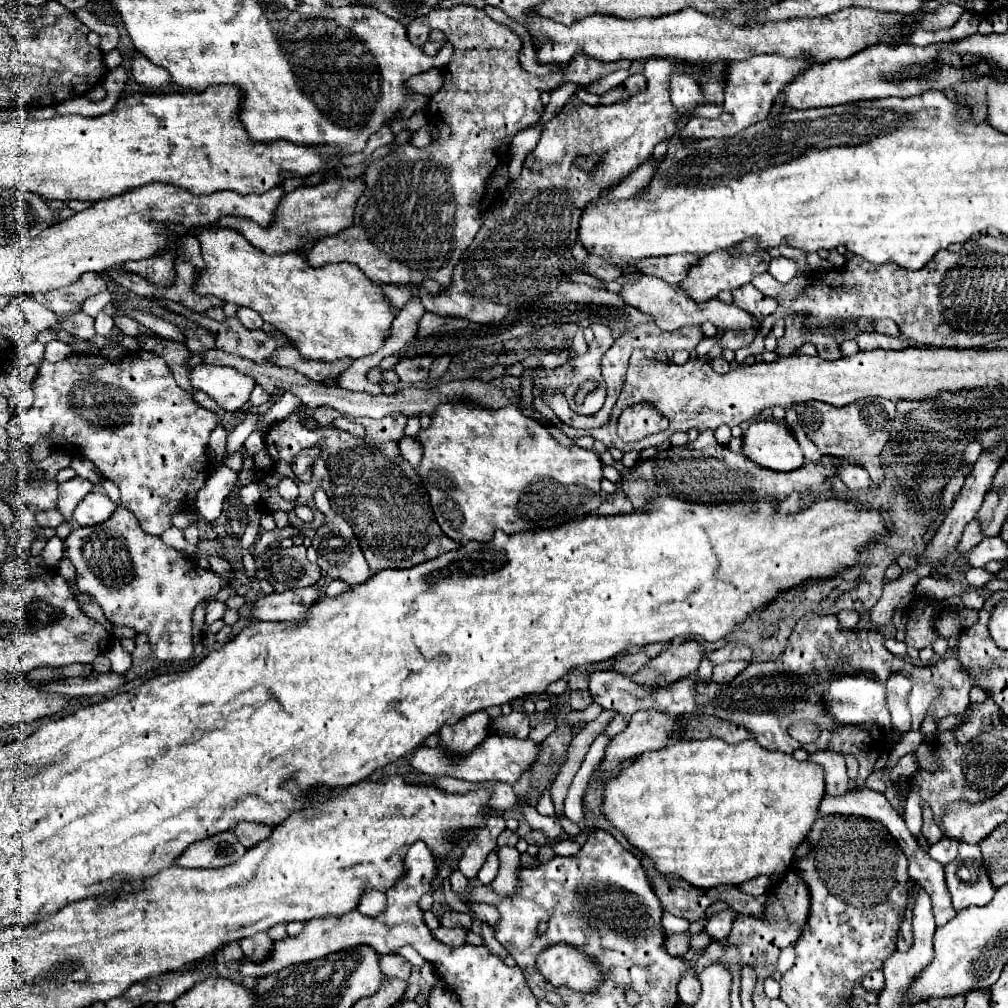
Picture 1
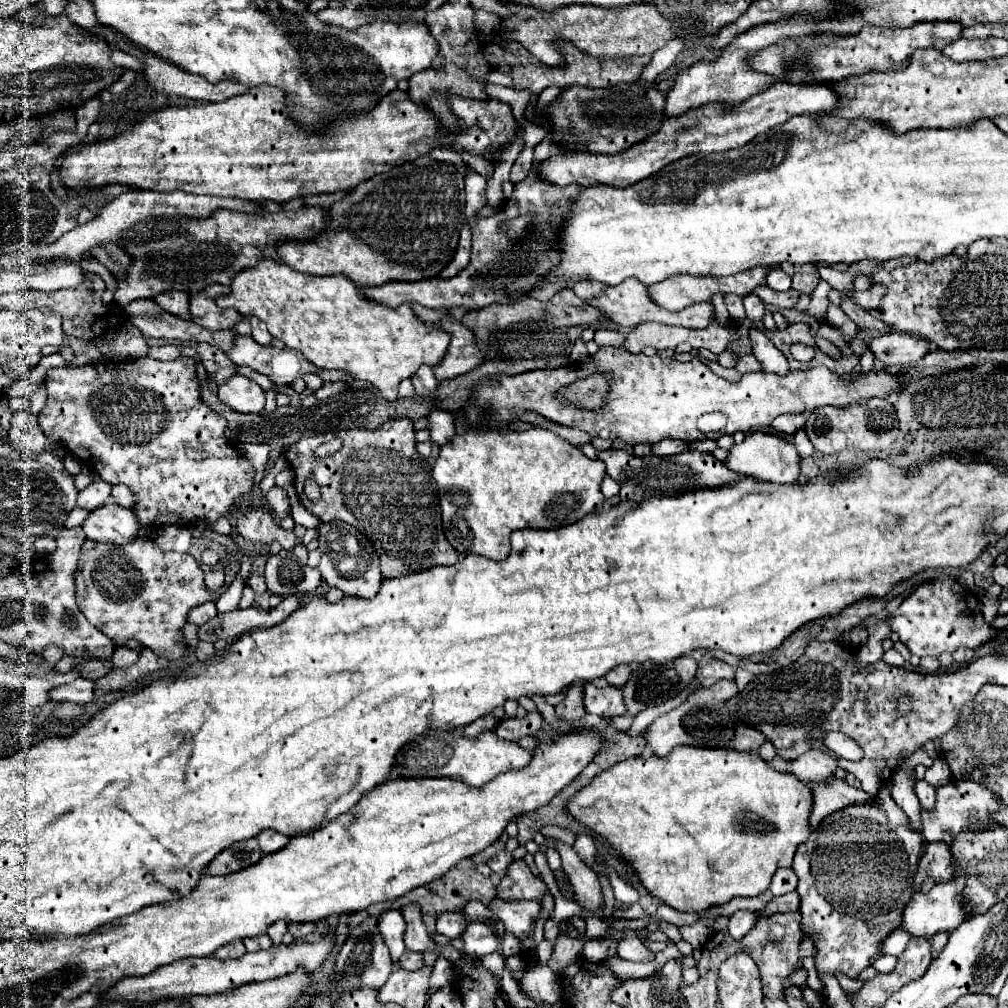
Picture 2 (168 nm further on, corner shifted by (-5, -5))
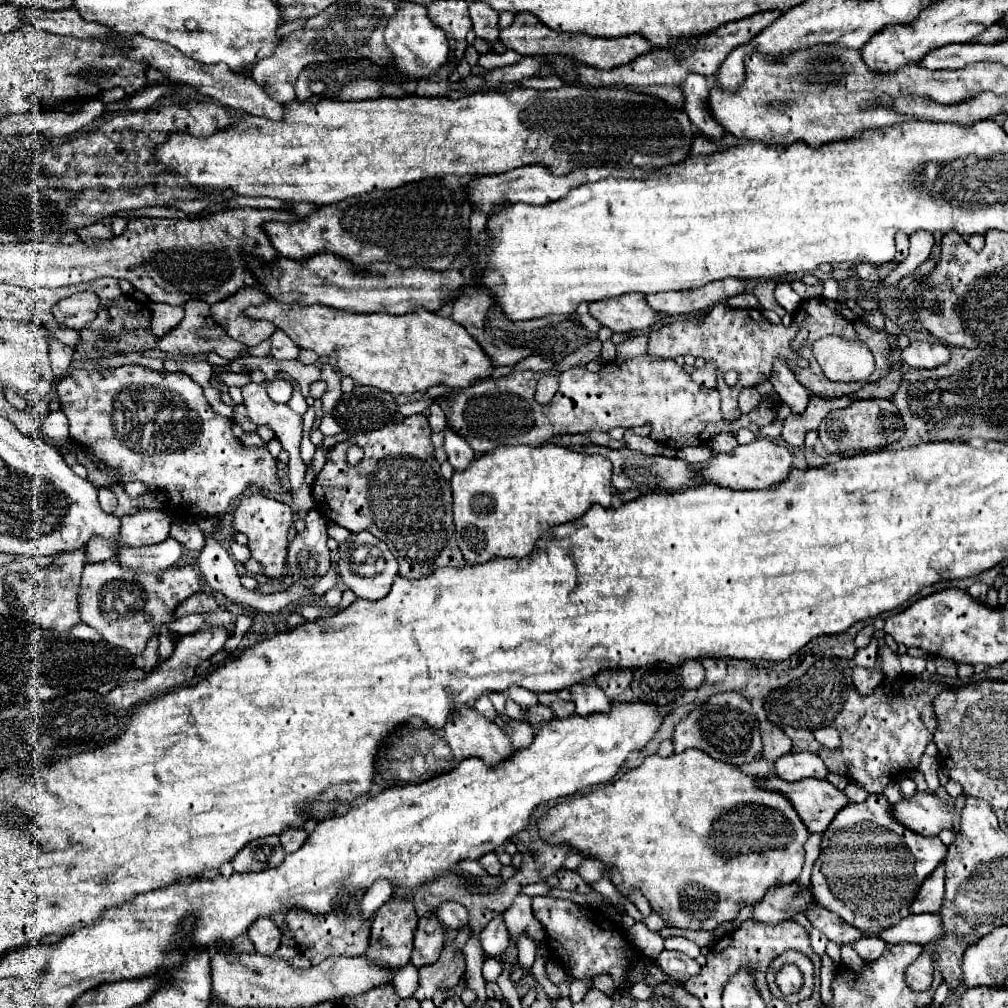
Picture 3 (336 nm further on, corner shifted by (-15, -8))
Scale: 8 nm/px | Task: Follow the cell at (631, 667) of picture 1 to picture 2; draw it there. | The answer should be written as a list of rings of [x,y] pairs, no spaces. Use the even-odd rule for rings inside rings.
[[[621,665],[621,667],[615,667],[613,671],[609,671],[609,673],[605,675],[605,679],[607,679],[607,683],[613,685],[613,687],[623,687],[625,681],[629,679],[629,675],[631,675],[629,665]]]

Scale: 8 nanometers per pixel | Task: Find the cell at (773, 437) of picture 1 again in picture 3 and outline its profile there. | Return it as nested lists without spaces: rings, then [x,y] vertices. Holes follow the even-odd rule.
[[[757,438],[751,444],[737,446],[729,454],[715,454],[707,468],[701,470],[705,482],[713,482],[719,486],[729,486],[737,490],[753,490],[753,488],[769,488],[773,484],[785,482],[793,468],[793,454],[785,446],[777,446],[771,440]]]

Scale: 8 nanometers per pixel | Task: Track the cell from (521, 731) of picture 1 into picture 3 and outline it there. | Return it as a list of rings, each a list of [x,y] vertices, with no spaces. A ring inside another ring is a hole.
[[[535,704],[535,706],[531,706],[531,708],[527,710],[527,716],[529,716],[529,724],[531,724],[535,730],[537,730],[541,724],[549,722],[551,718],[555,718],[553,710],[547,708],[547,706],[543,706],[543,704]]]

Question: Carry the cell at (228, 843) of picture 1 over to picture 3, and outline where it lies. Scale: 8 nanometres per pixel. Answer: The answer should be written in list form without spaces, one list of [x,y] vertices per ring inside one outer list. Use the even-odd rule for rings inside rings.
[[[271,836],[271,838],[259,838],[257,842],[249,842],[231,860],[231,866],[235,872],[259,872],[279,866],[283,858],[285,852],[281,848],[279,836]]]

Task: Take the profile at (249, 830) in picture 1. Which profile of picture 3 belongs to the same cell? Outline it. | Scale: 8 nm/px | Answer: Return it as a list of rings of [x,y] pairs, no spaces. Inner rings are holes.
[[[285,830],[279,838],[281,838],[281,846],[285,852],[297,852],[307,840],[307,836],[309,836],[307,830]]]

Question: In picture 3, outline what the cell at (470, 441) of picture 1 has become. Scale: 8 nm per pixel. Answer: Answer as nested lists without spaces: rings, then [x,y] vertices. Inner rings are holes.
[[[499,446],[491,454],[473,458],[467,470],[455,470],[453,488],[453,524],[459,550],[467,564],[487,562],[495,556],[525,558],[535,548],[535,540],[549,532],[551,526],[573,522],[593,504],[611,506],[611,462],[603,456],[573,452],[563,446]]]

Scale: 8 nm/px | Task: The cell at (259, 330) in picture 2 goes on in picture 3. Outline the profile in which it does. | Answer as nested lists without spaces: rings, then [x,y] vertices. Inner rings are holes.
[[[277,330],[275,336],[271,336],[269,340],[271,340],[271,356],[275,356],[277,360],[293,360],[299,356],[299,346],[283,330]]]

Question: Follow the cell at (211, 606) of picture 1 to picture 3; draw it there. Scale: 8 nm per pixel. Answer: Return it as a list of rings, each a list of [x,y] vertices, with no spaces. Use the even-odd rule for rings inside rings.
[[[189,614],[189,616],[183,616],[179,620],[175,620],[173,624],[169,624],[169,630],[175,632],[175,634],[193,634],[197,630],[201,630],[205,624],[205,616],[203,614]]]

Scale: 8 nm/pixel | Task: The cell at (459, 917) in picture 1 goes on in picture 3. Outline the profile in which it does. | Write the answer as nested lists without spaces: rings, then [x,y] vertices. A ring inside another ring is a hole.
[[[445,902],[443,906],[439,906],[439,910],[435,910],[439,922],[443,926],[447,926],[449,930],[461,930],[467,928],[467,910],[457,904],[457,902]]]

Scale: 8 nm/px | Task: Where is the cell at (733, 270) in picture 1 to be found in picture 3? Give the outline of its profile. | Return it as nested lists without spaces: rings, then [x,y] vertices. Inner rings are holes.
[[[727,278],[719,282],[709,282],[703,288],[683,290],[683,292],[659,292],[647,296],[647,302],[653,310],[665,314],[691,314],[697,310],[707,310],[713,304],[743,294],[747,282],[741,278]]]

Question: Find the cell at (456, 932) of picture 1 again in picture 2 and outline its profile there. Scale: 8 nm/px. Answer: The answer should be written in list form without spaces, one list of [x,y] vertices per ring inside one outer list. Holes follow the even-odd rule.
[[[469,923],[461,937],[465,941],[465,951],[471,957],[483,957],[499,951],[499,937],[487,923]]]

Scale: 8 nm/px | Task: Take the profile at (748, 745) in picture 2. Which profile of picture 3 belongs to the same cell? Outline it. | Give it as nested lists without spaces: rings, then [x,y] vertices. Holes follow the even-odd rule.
[[[765,720],[761,722],[759,730],[761,730],[761,740],[763,740],[763,750],[761,750],[763,758],[775,762],[779,756],[791,752],[791,740],[775,724]]]

